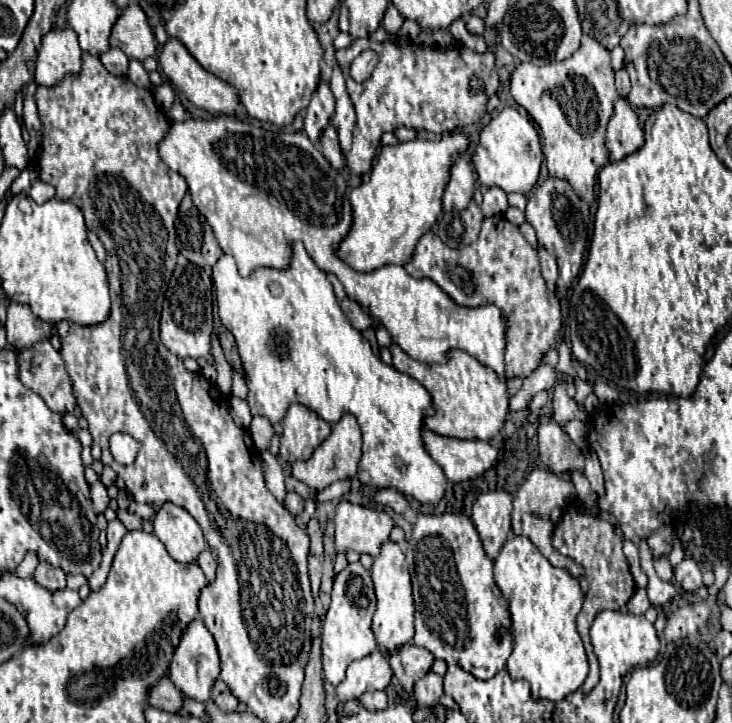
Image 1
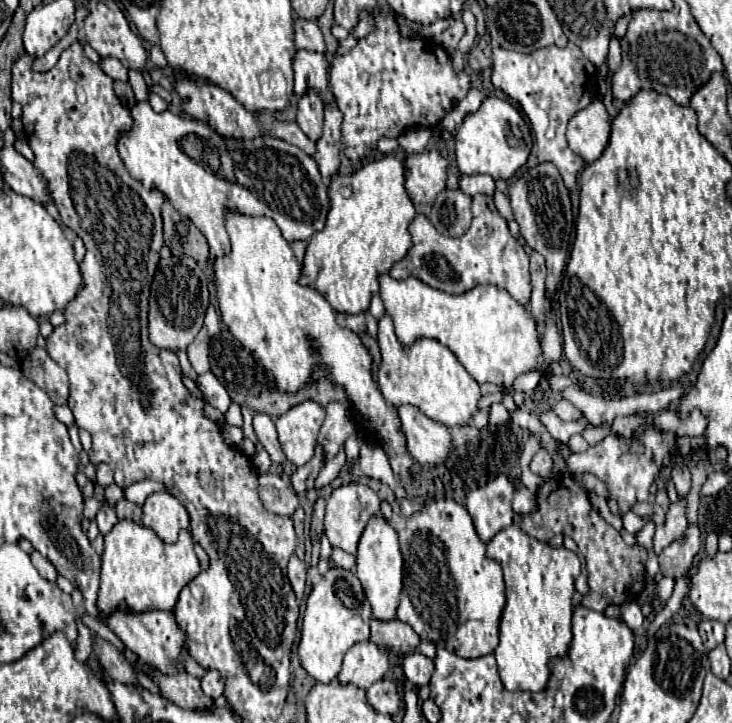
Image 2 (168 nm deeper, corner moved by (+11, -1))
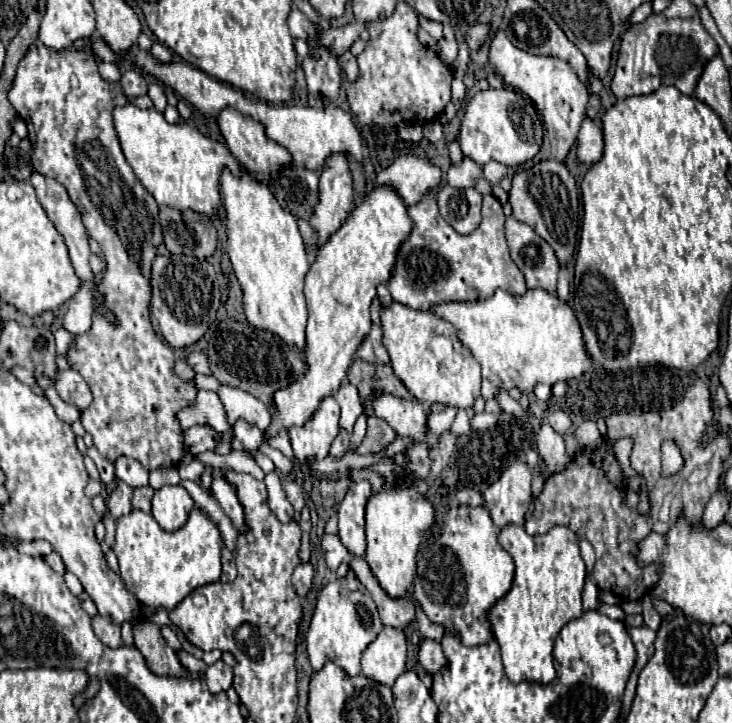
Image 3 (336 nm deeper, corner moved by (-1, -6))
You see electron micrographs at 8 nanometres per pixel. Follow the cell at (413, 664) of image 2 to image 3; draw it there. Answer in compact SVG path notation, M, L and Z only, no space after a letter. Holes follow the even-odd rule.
M424 640L424 642L420 644L418 662L420 662L422 670L428 672L430 676L436 674L438 670L442 670L442 668L446 666L446 656L442 654L442 646L440 646L440 642Z

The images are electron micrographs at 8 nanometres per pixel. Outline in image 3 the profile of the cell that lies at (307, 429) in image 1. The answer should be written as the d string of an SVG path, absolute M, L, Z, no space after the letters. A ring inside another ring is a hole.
M326 396L318 410L312 414L308 422L302 426L290 428L290 442L294 456L304 460L324 460L330 452L330 444L338 434L338 418L340 418L340 406L334 398Z

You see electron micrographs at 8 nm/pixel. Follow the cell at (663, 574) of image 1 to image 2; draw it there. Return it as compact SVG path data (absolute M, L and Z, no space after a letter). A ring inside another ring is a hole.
M680 495L678 501L670 505L670 511L668 511L664 523L666 523L666 525L658 527L658 529L656 529L656 535L654 535L654 539L656 539L656 541L654 541L656 551L662 549L664 545L668 545L668 541L662 543L662 541L658 541L658 539L676 539L676 537L684 535L684 531L686 531L686 527L688 527L688 521L686 521L686 497Z

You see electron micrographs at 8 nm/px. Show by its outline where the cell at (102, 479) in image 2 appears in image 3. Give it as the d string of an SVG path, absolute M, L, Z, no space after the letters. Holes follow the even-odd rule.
M126 456L116 460L116 478L126 482L132 488L148 486L148 472L144 472L144 468L140 468L140 462L126 458Z

